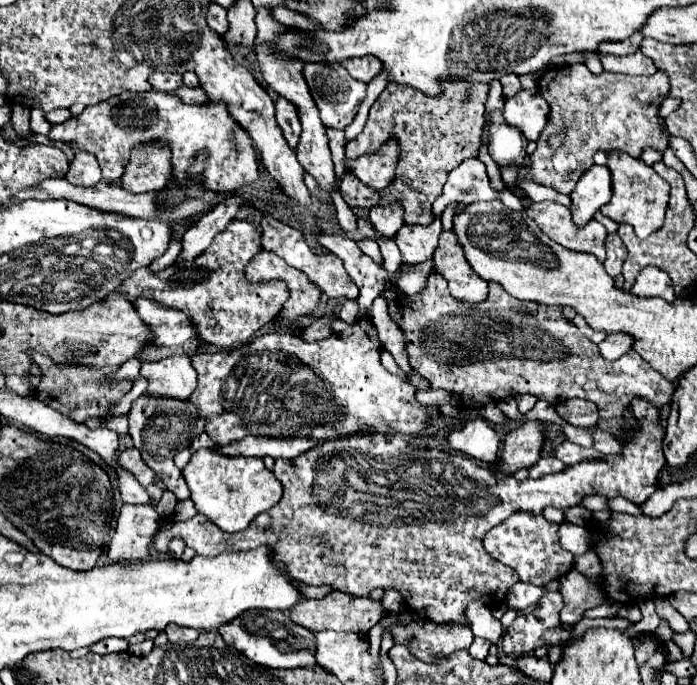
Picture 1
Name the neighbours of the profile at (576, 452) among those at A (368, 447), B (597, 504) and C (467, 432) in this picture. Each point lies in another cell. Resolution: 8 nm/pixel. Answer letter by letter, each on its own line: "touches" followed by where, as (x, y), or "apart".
A: touches (586, 460)
B: apart
C: apart

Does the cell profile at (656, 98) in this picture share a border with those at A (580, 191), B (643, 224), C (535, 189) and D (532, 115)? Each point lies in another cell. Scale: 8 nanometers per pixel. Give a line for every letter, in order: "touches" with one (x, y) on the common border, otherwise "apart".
A: touches (579, 178)
B: touches (625, 152)
C: touches (543, 184)
D: touches (549, 110)

